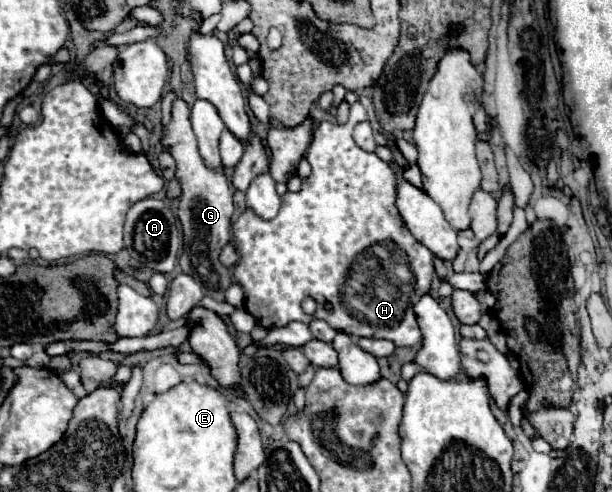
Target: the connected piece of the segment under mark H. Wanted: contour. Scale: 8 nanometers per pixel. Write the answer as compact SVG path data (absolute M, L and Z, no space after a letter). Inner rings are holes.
M355 102L345 124L321 122L313 132L313 140L307 150L311 174L303 180L301 190L285 192L281 197L281 210L271 220L259 218L249 208L239 216L233 224L233 244L241 258L233 268L233 276L245 292L245 310L265 330L287 326L293 320L309 324L313 318L321 318L331 324L331 328L347 332L349 336L385 338L395 346L415 346L423 336L417 326L413 306L419 302L419 296L425 296L431 290L433 254L417 242L411 232L407 234L407 226L395 206L397 176L391 166L353 142L351 130L363 120L367 120L367 112L361 102ZM399 264L409 266L413 278L397 278L395 268ZM307 296L317 302L317 312L313 316L301 310L301 300ZM325 302L333 306L331 312L325 310Z

